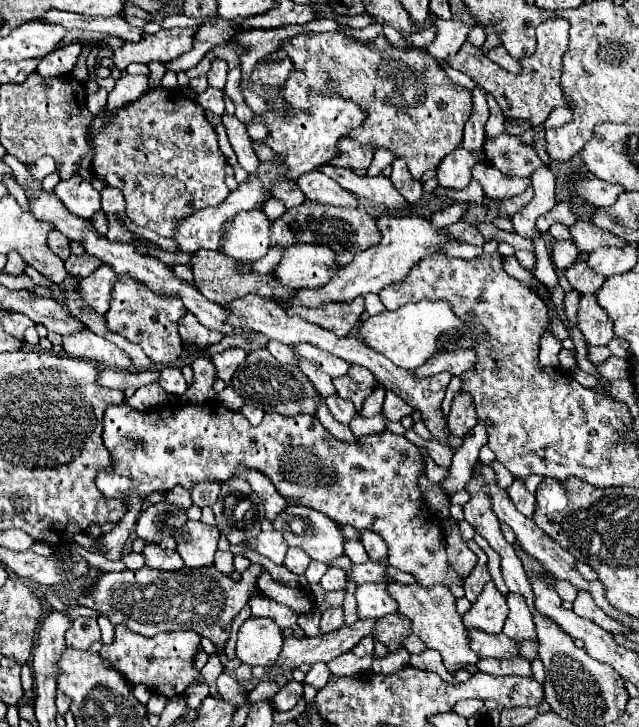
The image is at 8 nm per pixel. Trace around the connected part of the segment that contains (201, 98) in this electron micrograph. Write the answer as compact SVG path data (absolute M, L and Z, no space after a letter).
M208 86L203 93L197 96L196 100L205 110L211 110L218 115L223 115L225 112L223 91L221 90Z

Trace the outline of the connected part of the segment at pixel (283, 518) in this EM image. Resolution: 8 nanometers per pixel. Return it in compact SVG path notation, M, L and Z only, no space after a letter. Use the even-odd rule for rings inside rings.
M289 505L287 511L283 511L283 515L275 517L273 527L279 533L283 533L289 547L303 547L311 559L329 563L331 559L343 555L345 537L341 535L337 523L315 509L301 507L301 505ZM293 517L301 517L307 525L301 535L295 535L287 527L289 519Z

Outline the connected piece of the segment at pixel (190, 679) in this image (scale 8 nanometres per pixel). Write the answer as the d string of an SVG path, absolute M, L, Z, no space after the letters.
M117 625L113 643L105 645L99 655L103 655L103 659L107 659L131 685L145 685L147 689L171 699L183 695L193 683L207 683L193 667L193 655L199 647L199 639L201 637L195 631L175 631L143 637L139 633L127 631L125 625Z

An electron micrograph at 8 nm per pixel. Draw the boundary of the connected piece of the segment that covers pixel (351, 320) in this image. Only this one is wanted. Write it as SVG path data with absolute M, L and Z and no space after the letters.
M359 297L359 299L353 299L351 303L323 303L323 307L289 307L287 311L323 329L333 331L339 337L345 337L361 321L365 313L365 303L363 303L363 297Z

